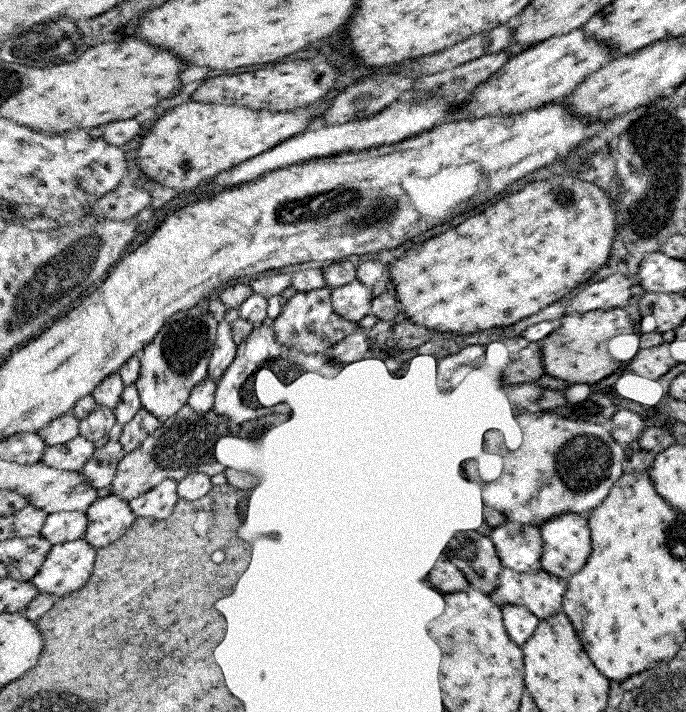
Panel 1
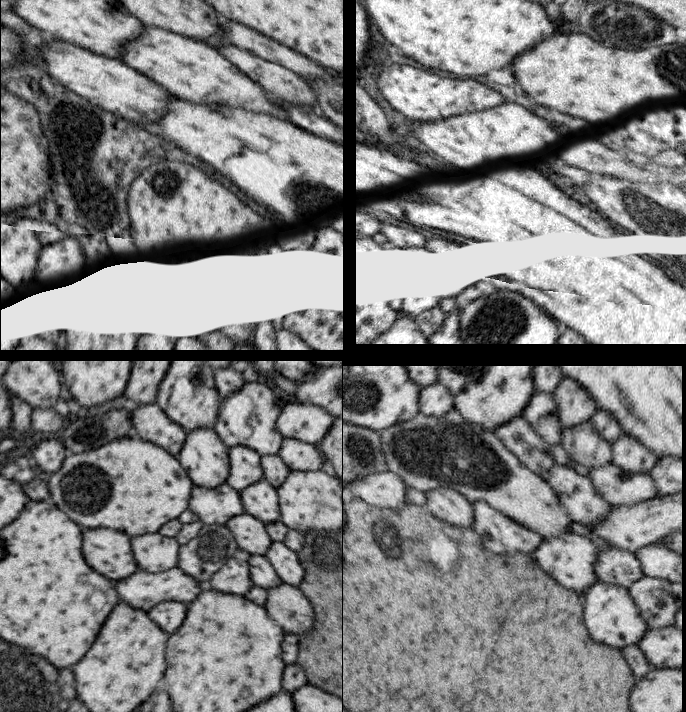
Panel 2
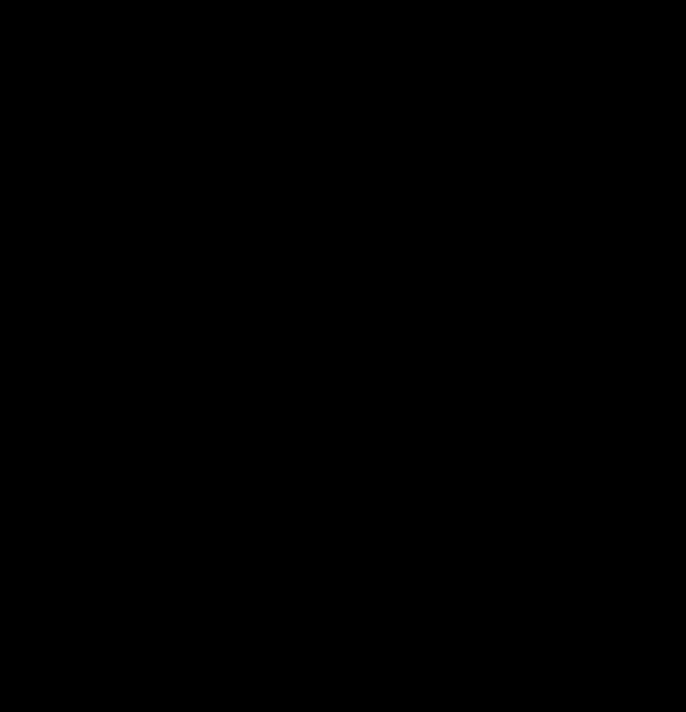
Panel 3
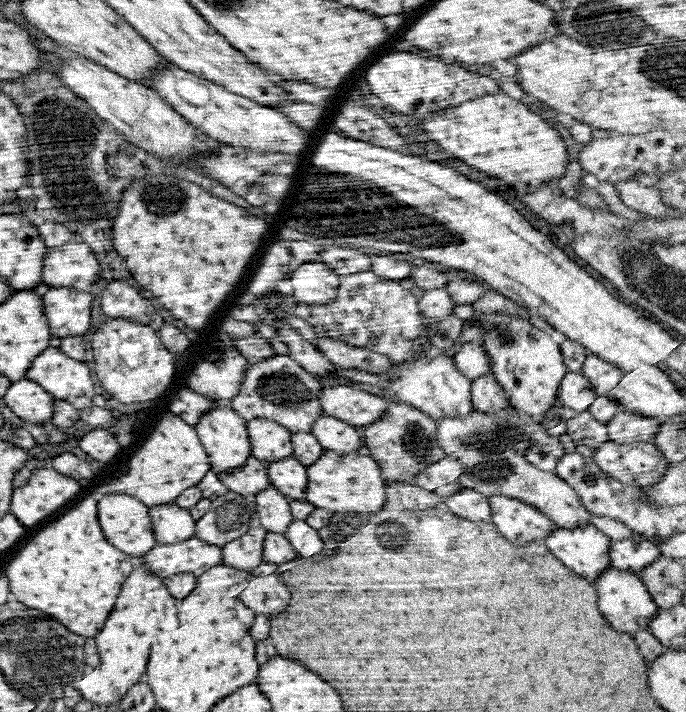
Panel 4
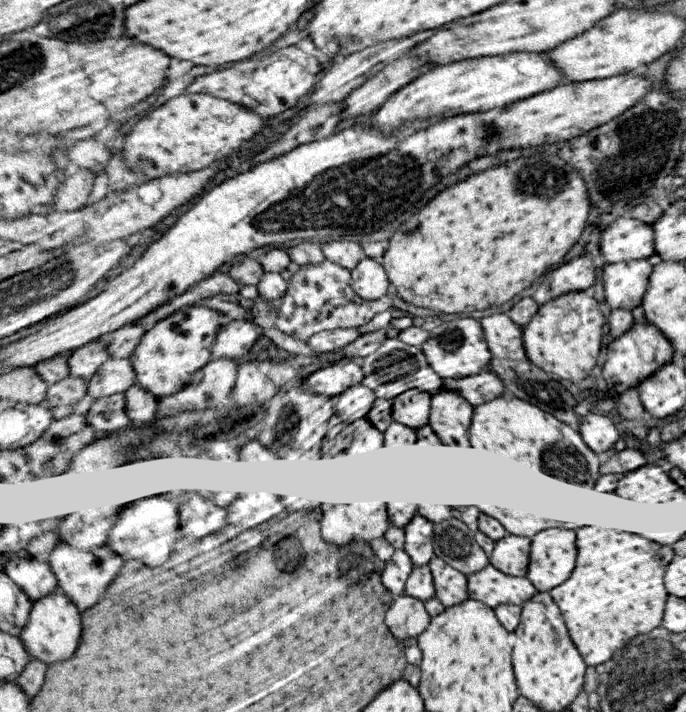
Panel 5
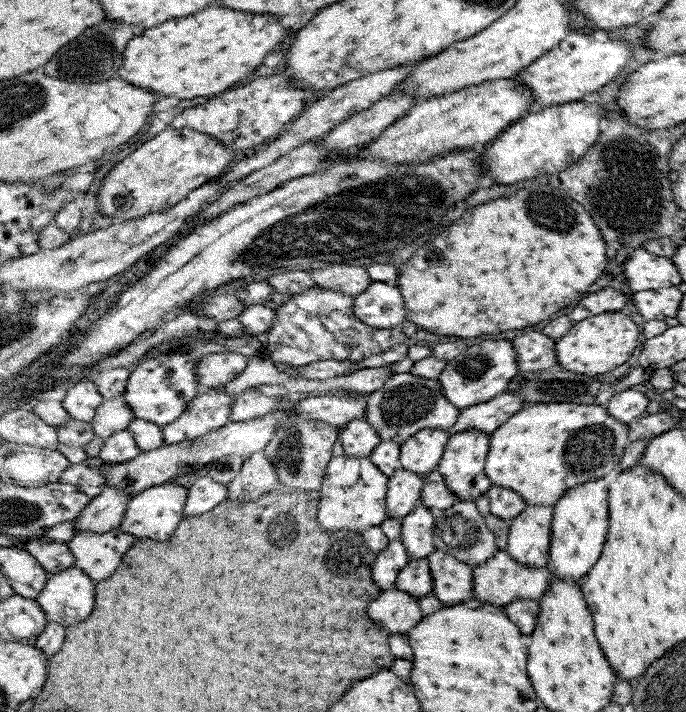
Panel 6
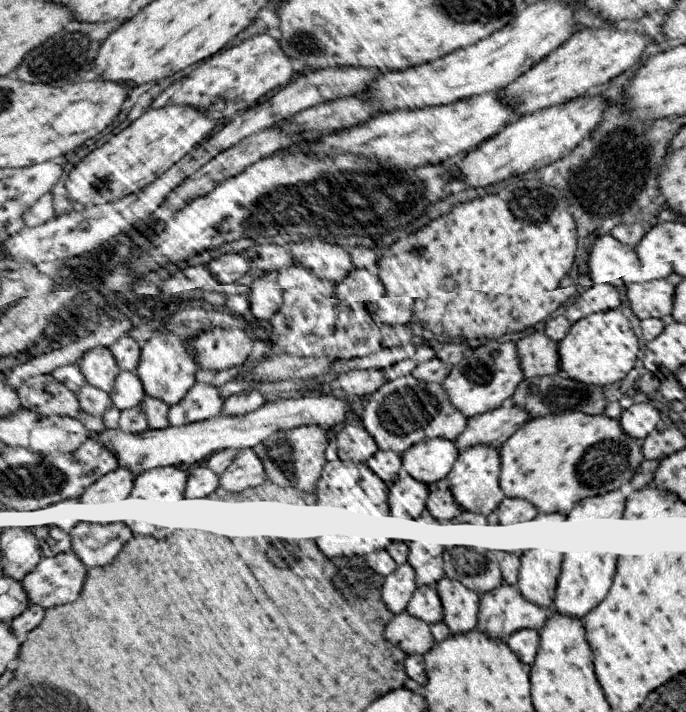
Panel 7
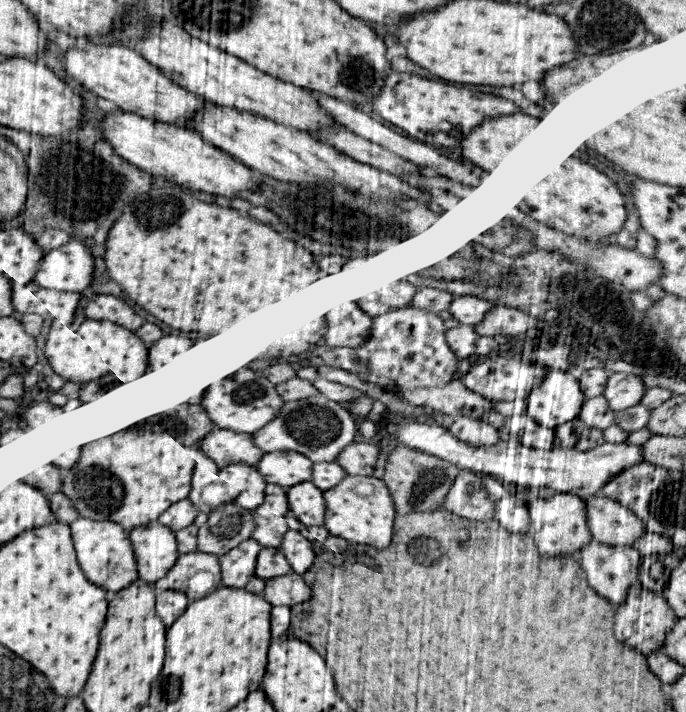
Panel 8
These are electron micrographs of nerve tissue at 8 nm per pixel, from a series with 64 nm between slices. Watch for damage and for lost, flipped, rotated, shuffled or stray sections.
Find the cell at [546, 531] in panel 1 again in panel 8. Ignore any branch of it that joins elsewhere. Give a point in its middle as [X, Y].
[100, 548]

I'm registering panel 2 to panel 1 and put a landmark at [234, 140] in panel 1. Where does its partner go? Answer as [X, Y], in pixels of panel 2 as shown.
[469, 145]

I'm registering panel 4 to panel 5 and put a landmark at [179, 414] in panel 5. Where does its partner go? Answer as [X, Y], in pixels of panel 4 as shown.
[519, 430]

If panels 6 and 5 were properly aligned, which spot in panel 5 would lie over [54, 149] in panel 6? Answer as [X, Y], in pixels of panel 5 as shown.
[57, 108]

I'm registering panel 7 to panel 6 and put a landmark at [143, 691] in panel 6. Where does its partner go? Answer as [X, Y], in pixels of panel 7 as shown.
[132, 675]

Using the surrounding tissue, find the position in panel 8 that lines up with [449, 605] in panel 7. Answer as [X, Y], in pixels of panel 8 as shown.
[247, 562]

